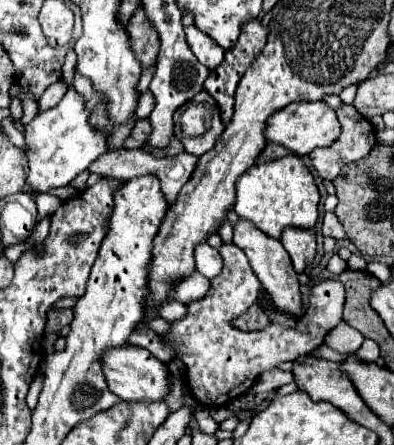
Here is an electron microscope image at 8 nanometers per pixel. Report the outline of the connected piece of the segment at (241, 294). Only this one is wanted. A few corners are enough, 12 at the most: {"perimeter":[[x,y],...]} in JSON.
{"perimeter":[[242,248],[162,336],[190,392],[226,406],[342,322],[342,284],[312,288],[294,330],[232,320],[262,288]]}

